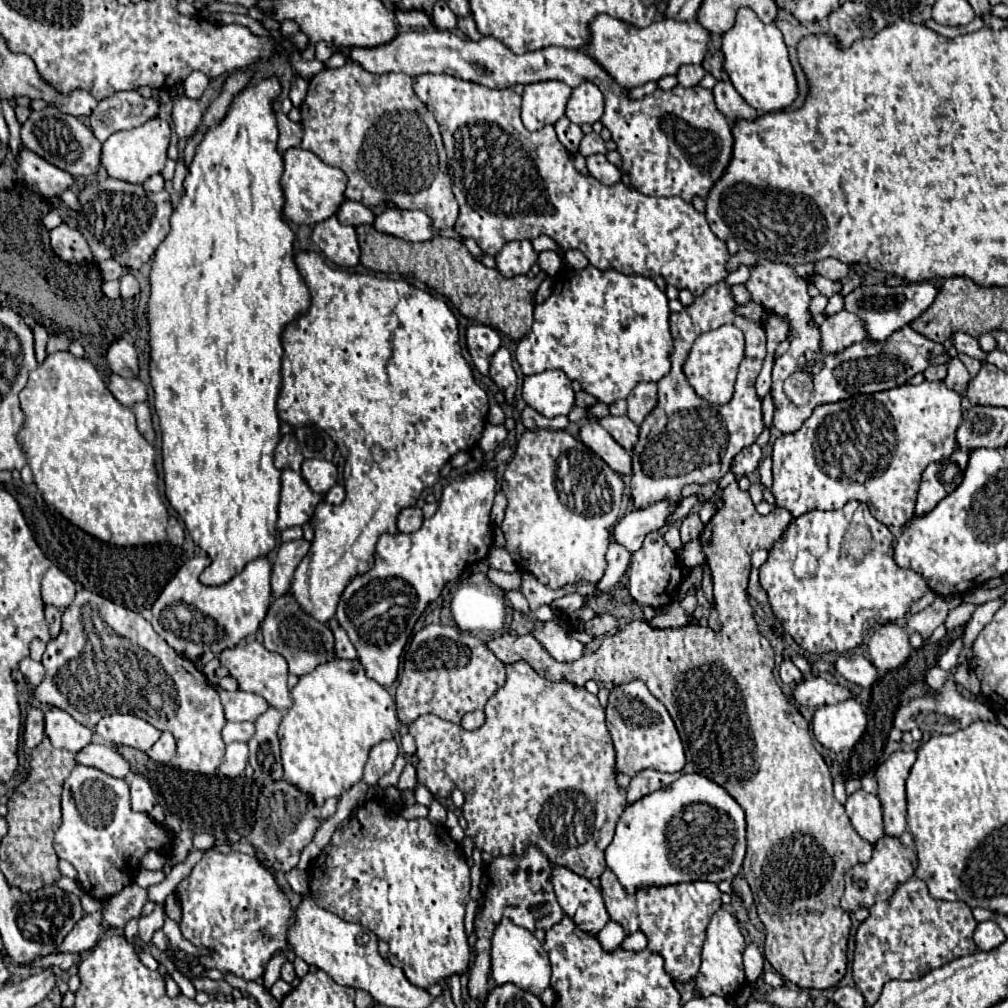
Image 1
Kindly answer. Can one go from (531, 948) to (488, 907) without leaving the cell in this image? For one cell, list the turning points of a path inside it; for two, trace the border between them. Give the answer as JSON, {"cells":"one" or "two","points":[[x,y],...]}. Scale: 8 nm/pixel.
{"cells":"two","points":[[492,982],[492,936],[494,936],[500,922],[503,922],[504,918],[509,918],[509,921],[512,921],[516,926],[521,926],[534,933]]}

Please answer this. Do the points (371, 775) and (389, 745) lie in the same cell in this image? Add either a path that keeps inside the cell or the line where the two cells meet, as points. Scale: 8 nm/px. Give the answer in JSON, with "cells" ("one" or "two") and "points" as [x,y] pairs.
{"cells":"one","points":[[384,769]]}

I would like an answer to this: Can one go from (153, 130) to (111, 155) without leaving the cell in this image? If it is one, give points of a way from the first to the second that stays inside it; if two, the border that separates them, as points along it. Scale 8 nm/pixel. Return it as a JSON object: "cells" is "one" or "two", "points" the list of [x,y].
{"cells":"one","points":[[132,142]]}

